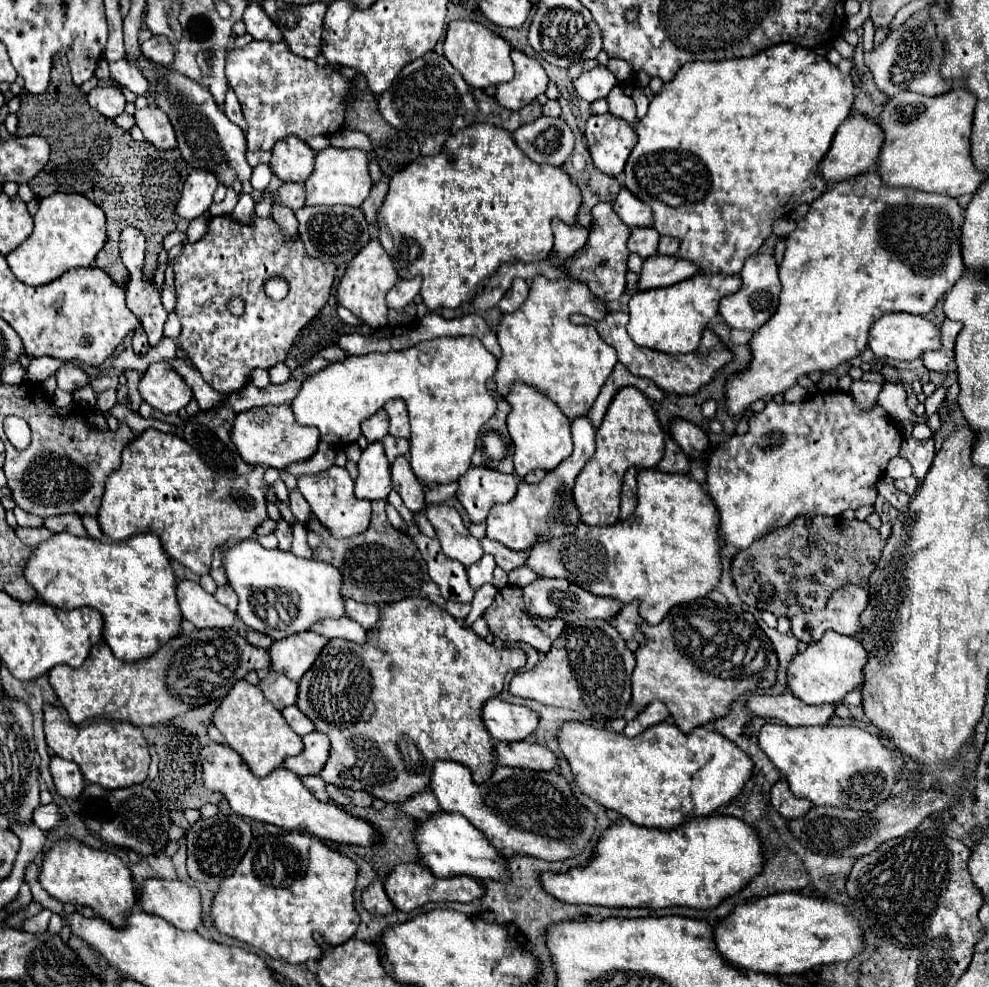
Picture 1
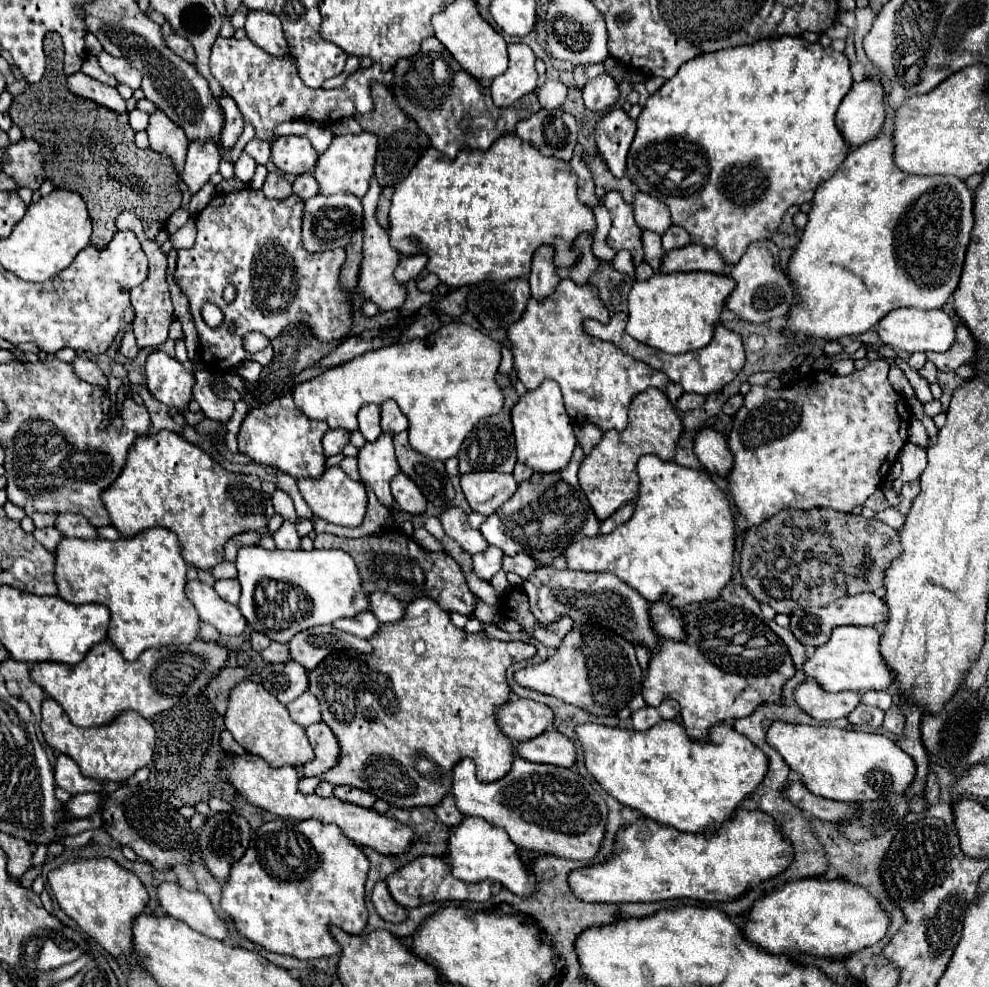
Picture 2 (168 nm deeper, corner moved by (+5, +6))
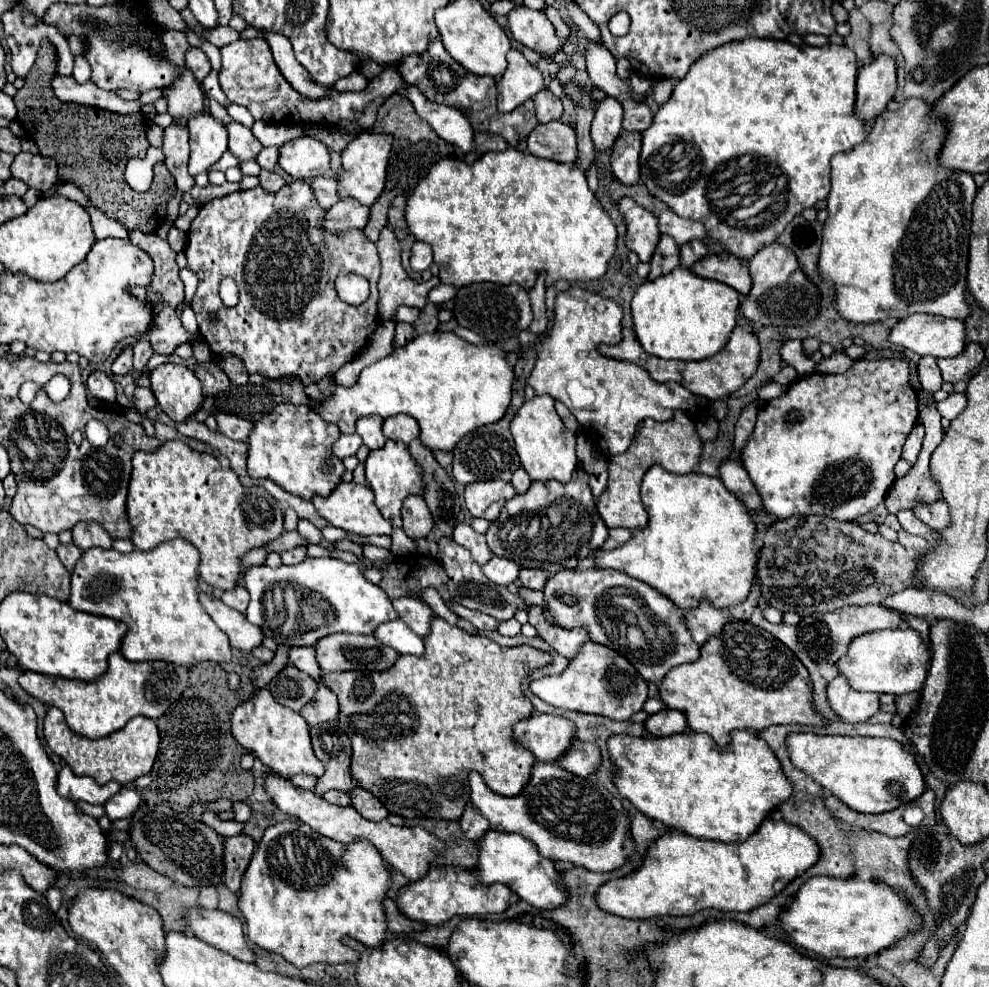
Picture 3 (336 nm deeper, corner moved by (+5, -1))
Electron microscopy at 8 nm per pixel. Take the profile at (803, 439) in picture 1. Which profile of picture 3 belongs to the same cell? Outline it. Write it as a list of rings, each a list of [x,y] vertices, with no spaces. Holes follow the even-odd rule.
[[[900,358],[856,360],[844,374],[810,374],[796,380],[780,398],[758,410],[754,432],[740,452],[742,466],[754,482],[762,506],[776,518],[794,514],[826,514],[836,520],[856,520],[874,510],[894,482],[894,464],[918,416],[918,396],[908,384],[908,362]]]

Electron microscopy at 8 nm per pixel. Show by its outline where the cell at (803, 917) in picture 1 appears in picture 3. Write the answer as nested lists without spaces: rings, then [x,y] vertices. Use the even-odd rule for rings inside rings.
[[[828,878],[806,880],[792,904],[782,910],[778,926],[790,940],[822,958],[864,958],[898,942],[906,932],[920,928],[920,918],[894,888],[874,880]]]

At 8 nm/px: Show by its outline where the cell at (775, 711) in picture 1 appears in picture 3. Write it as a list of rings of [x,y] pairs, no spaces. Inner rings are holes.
[[[836,676],[828,688],[826,698],[834,714],[842,722],[866,722],[870,716],[874,716],[880,708],[878,694],[874,692],[854,692],[842,676]]]

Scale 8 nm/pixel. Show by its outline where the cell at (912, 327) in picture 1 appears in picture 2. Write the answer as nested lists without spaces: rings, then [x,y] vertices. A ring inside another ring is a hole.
[[[896,309],[890,311],[878,325],[876,331],[880,335],[880,339],[890,345],[890,347],[898,347],[902,351],[908,353],[916,353],[916,351],[948,351],[954,343],[954,321],[948,313],[944,311],[922,311],[922,309]]]

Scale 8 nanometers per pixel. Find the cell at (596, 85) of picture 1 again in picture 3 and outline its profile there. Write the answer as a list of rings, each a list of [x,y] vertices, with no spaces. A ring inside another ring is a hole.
[[[606,96],[598,102],[592,120],[592,140],[598,150],[612,148],[622,130],[622,112],[622,104],[612,96]]]

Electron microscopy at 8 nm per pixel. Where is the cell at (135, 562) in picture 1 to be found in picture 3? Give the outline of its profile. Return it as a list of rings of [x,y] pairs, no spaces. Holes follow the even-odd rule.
[[[182,538],[166,540],[154,550],[142,552],[134,550],[130,554],[122,554],[116,550],[90,548],[82,552],[82,560],[74,566],[72,582],[70,582],[70,600],[68,604],[74,610],[118,618],[128,624],[128,632],[122,640],[120,654],[130,662],[144,660],[164,660],[182,666],[194,666],[198,662],[228,662],[232,658],[232,648],[228,644],[228,636],[220,632],[214,620],[204,612],[198,602],[198,550]]]

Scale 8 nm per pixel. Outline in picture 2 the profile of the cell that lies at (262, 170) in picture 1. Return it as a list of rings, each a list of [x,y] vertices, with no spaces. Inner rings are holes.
[[[242,153],[242,155],[238,157],[238,161],[234,163],[234,177],[248,185],[248,183],[250,183],[250,179],[254,177],[254,169],[256,169],[254,159],[252,159],[252,157],[248,157],[246,153]]]

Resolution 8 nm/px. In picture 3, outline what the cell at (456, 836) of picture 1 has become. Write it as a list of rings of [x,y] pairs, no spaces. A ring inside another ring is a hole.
[[[488,830],[478,840],[476,872],[480,884],[494,884],[494,882],[506,884],[520,900],[528,902],[538,910],[554,910],[562,906],[566,900],[566,892],[564,892],[566,888],[560,884],[554,862],[540,856],[536,846],[520,834],[504,834],[504,832]]]

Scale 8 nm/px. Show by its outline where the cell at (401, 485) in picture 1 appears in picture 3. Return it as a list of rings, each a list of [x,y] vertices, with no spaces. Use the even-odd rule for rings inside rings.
[[[408,496],[402,504],[402,528],[410,538],[424,538],[432,526],[432,514],[422,496]]]

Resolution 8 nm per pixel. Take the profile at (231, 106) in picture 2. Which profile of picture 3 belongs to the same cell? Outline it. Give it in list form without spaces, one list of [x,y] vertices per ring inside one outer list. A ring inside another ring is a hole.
[[[230,122],[226,124],[226,130],[228,130],[228,152],[232,152],[238,158],[238,162],[252,160],[262,150],[262,144],[256,140],[250,128],[238,122]]]

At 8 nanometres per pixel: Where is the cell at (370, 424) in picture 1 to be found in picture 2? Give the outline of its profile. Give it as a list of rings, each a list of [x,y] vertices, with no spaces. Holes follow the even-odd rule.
[[[370,403],[370,405],[364,405],[360,411],[358,411],[358,423],[360,423],[360,433],[364,435],[366,441],[376,441],[382,433],[380,429],[380,407]]]

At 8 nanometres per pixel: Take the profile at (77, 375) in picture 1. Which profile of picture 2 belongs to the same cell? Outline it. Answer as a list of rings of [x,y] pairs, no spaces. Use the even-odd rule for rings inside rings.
[[[78,355],[76,359],[74,359],[74,369],[76,369],[76,373],[78,373],[78,377],[80,379],[84,379],[84,381],[88,381],[90,385],[98,385],[98,387],[106,387],[108,385],[108,379],[106,379],[106,375],[102,373],[102,369],[96,365],[96,361],[92,361],[92,359],[88,359],[88,357],[82,357],[82,355]]]

